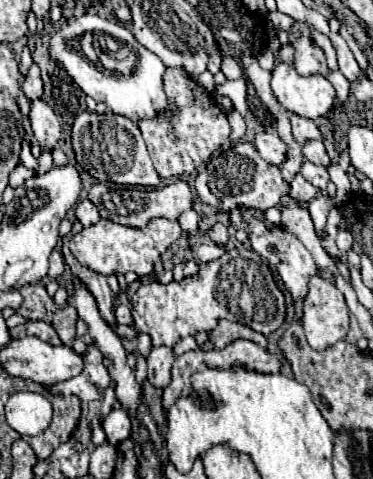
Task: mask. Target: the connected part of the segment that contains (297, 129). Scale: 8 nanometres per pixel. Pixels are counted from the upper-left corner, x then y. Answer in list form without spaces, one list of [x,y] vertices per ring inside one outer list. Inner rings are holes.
[[[290,115],[290,123],[292,123],[292,135],[300,145],[304,145],[304,141],[314,141],[314,139],[324,141],[324,135],[316,121],[304,119],[300,115]]]

